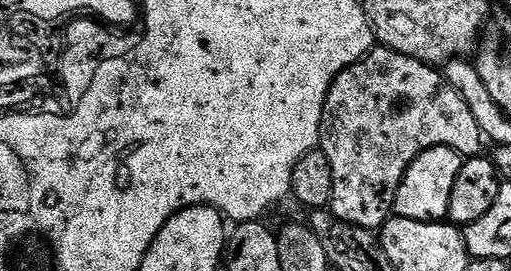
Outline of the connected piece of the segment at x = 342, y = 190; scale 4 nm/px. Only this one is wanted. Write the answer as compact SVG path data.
M379 45L333 81L321 117L319 142L333 168L330 211L349 225L379 229L391 218L397 189L418 155L434 147L448 147L458 155L475 157L482 152L479 150L485 144L485 136L477 125L477 117L469 113L469 105L465 105L461 93L453 89L442 70Z

